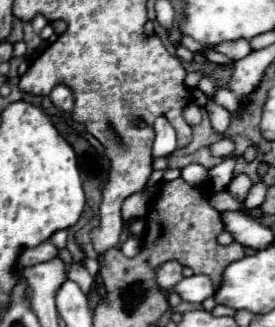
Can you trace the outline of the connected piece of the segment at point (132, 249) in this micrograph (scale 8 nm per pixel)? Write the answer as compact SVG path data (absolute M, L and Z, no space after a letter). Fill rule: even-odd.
M129 237L129 239L121 245L121 251L123 251L123 255L127 255L127 257L135 257L135 255L141 251L141 241L135 239L135 237Z

